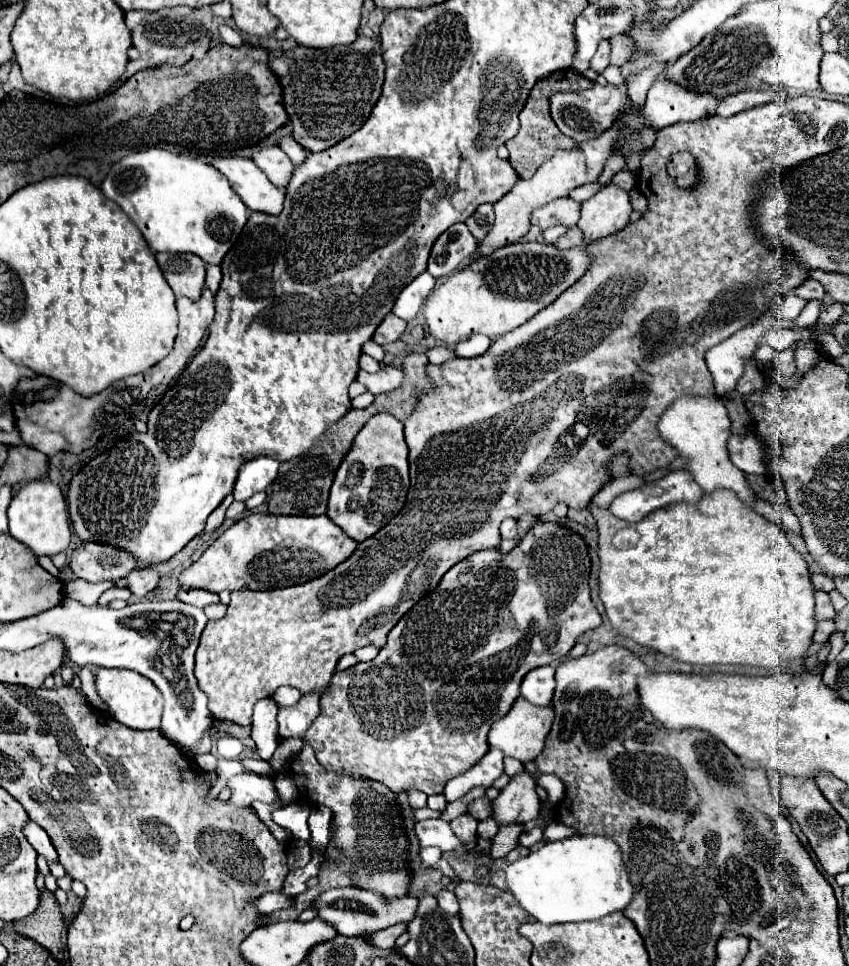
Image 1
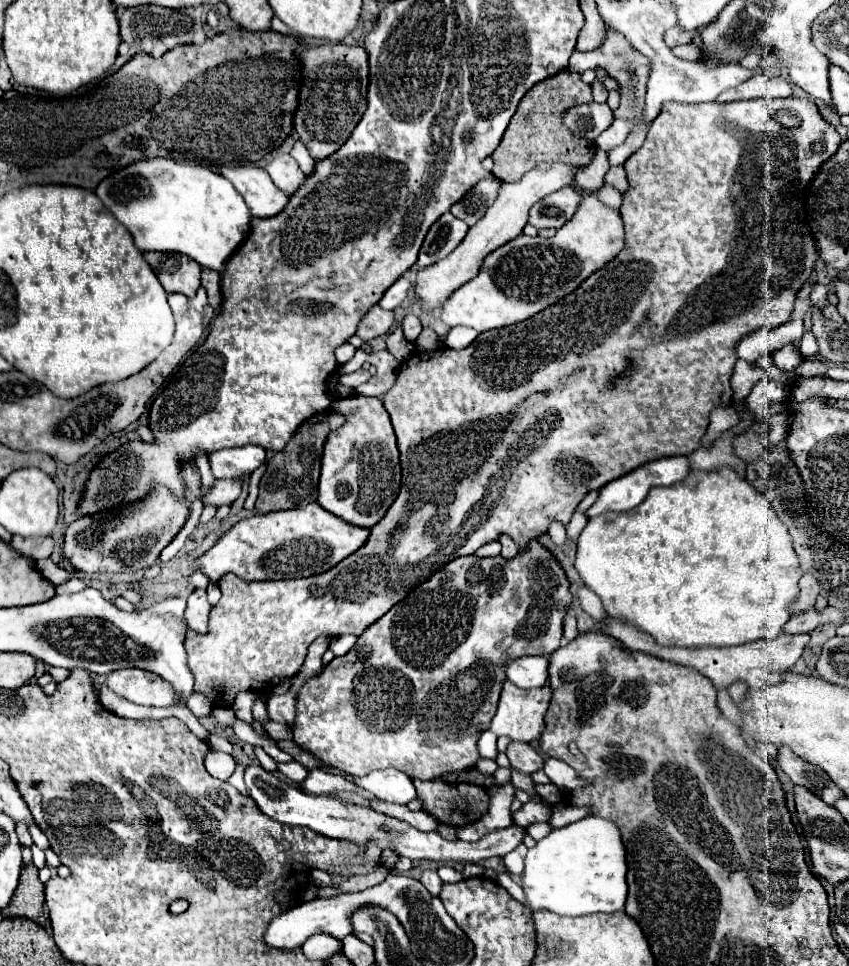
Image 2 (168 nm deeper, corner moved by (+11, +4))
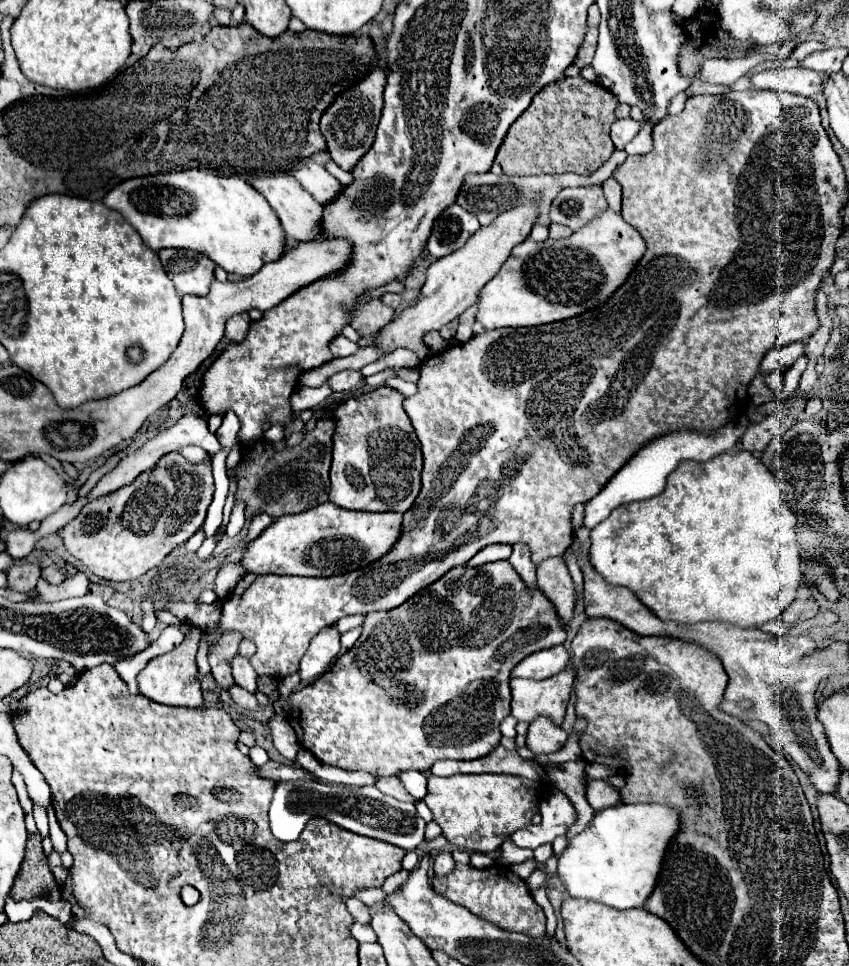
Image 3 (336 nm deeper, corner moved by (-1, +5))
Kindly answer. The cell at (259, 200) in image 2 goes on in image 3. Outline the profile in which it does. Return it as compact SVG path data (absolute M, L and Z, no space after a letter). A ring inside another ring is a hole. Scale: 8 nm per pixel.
M268 174L268 176L250 176L248 182L266 196L268 204L276 212L278 220L282 222L282 228L286 232L286 238L290 242L306 242L306 240L318 240L322 236L320 220L322 220L322 206L298 184L294 176L288 174Z

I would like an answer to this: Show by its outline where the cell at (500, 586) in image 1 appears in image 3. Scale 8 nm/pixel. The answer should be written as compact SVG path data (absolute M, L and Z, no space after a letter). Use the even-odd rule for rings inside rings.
M490 562L478 568L472 566L456 566L448 570L440 580L430 584L428 588L420 590L416 596L406 600L402 606L390 610L390 612L374 612L368 614L364 620L364 630L352 650L342 654L332 670L324 672L316 682L308 684L300 692L294 692L290 696L290 714L288 722L294 728L298 742L310 750L320 762L328 766L336 766L342 770L366 770L376 776L394 776L400 770L420 770L426 772L432 768L436 760L476 760L482 756L488 756L500 742L500 722L510 714L510 670L524 660L526 656L554 648L566 642L566 630L562 626L562 620L556 614L554 604L546 598L546 594L540 588L528 588L520 580L520 576L514 572L514 568L504 562Z

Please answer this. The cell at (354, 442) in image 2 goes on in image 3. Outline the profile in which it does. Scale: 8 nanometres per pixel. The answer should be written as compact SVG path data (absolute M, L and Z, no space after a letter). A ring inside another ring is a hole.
M380 386L348 398L334 412L336 432L330 468L330 502L346 510L404 514L420 492L422 452L416 432L402 408L404 396Z

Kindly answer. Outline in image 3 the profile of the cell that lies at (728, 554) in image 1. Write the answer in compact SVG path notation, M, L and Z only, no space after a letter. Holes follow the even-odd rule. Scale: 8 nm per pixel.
M724 452L708 462L682 462L672 476L668 476L666 488L660 496L648 498L644 502L632 502L626 506L620 506L612 510L612 514L600 522L596 528L592 528L592 548L590 548L590 564L594 566L600 576L612 584L612 586L624 586L632 590L638 600L654 612L660 620L674 620L682 624L696 624L696 622L728 622L738 628L760 628L762 624L778 618L796 598L798 588L804 584L802 574L802 556L800 556L800 544L796 540L796 516L790 510L788 502L784 500L784 494L778 488L778 480L768 472L768 468L750 452Z

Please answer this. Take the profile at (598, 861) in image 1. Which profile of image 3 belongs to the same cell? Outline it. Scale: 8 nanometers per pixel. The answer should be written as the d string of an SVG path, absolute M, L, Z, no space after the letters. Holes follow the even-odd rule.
M618 804L600 810L558 856L558 880L570 898L594 900L616 910L638 908L654 890L664 850L676 832L676 812L660 804Z

